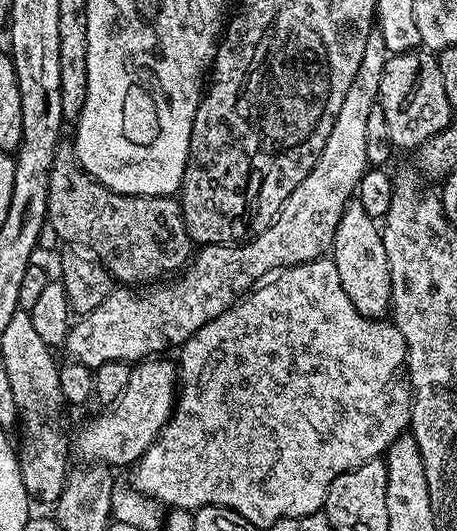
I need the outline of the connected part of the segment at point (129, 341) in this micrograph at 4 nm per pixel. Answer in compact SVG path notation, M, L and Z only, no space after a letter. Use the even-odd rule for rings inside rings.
M374 28L368 34L363 61L355 74L355 81L347 90L343 105L339 108L339 117L335 120L316 166L288 196L287 202L268 227L244 242L202 245L185 274L175 277L165 288L147 291L143 301L127 286L117 286L121 288L100 299L87 318L89 330L85 338L91 350L91 368L108 363L133 364L162 353L159 351L167 344L180 346L202 324L225 312L238 297L248 293L269 275L292 265L318 260L332 249L344 208L354 197L362 174L369 168L367 118L372 106L378 101L383 67L388 57L380 29Z

